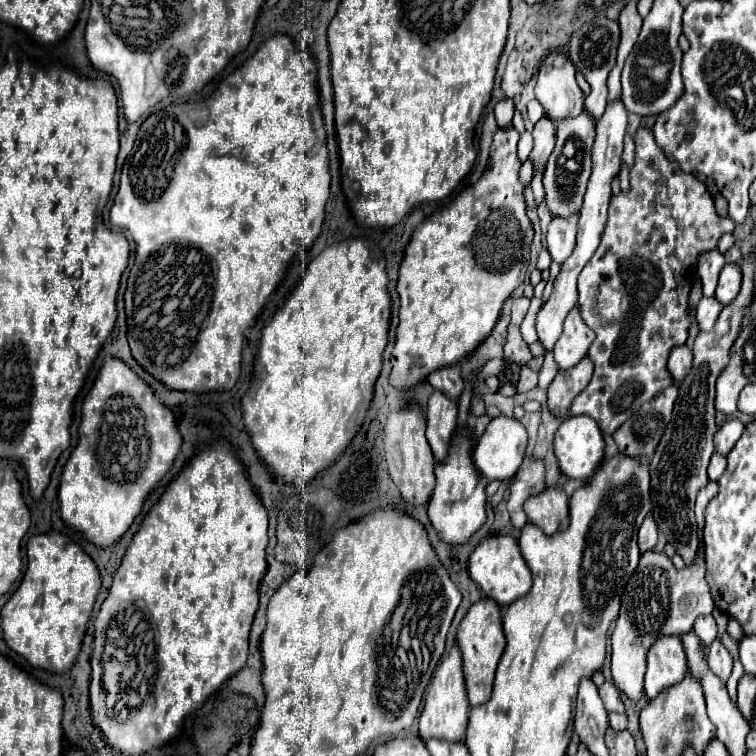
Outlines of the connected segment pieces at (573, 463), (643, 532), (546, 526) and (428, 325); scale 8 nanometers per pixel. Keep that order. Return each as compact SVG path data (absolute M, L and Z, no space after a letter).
M569 417L555 433L555 457L561 473L571 479L589 479L603 459L603 435L591 417Z
M647 515L639 529L639 549L641 549L641 553L653 551L655 545L657 545L657 523L651 515Z
M545 487L541 493L533 495L524 504L529 523L537 525L545 535L553 535L567 525L567 493L561 487Z
M499 127L493 135L489 167L483 171L479 181L465 187L453 203L427 217L411 235L397 281L401 307L397 343L391 359L391 383L395 387L409 389L425 379L435 367L455 365L459 359L467 357L491 333L503 301L525 279L533 227L525 213L525 185L519 181L521 161L517 159L517 141L519 131L513 127Z

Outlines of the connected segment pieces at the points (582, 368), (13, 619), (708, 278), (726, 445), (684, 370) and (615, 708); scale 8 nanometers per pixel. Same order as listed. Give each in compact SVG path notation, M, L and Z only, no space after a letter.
M583 357L575 367L567 371L557 371L555 379L547 389L547 403L551 413L555 415L565 413L573 397L577 397L577 393L581 393L589 385L591 373L593 373L593 361L589 357Z
M33 535L27 541L27 571L19 589L1 611L3 639L33 667L65 673L79 649L101 589L101 575L91 557L63 535Z
M717 249L707 251L705 255L699 257L697 273L699 273L701 283L703 283L703 297L711 297L715 293L717 277L719 277L723 265L725 265L725 259L723 259L723 255Z
M733 419L733 421L727 421L717 433L715 433L715 453L719 455L727 455L735 443L739 441L739 437L743 435L743 429L745 425L739 421L739 419Z
M687 347L673 349L673 353L671 353L669 361L667 361L667 369L669 369L671 377L673 377L673 383L679 385L685 379L685 375L689 375L691 361L693 361L691 349L687 349Z
M605 681L605 685L599 689L599 695L601 695L601 699L603 699L605 709L607 709L609 715L611 713L625 713L625 705L621 701L621 693L617 691L617 687L613 683Z

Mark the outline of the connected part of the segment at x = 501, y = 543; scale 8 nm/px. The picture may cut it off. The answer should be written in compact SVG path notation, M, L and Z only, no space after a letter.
M491 535L483 541L479 541L479 545L473 549L471 557L469 557L469 575L471 579L481 587L481 591L493 599L499 607L507 607L511 605L515 599L523 597L529 589L531 589L531 573L529 567L525 563L525 559L521 557L519 545L511 535Z

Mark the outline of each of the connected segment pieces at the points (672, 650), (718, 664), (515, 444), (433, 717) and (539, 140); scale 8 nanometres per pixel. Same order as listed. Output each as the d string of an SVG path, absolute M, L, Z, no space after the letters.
M665 635L659 637L647 653L647 673L645 673L645 695L649 699L657 697L667 687L681 681L687 671L685 649L681 637Z
M713 641L713 645L709 647L709 667L711 671L725 683L731 675L731 667L733 667L733 657L731 653L717 641Z
M495 417L487 425L485 433L477 439L475 453L473 453L473 463L479 469L479 473L483 477L487 477L489 481L505 481L505 479L511 479L517 473L519 465L523 463L525 449L527 449L525 427L513 417Z
M457 645L451 647L451 651L439 661L431 681L429 689L425 693L425 705L419 717L419 735L421 739L445 739L445 741L461 741L465 737L467 729L467 717L469 717L469 701L467 701L467 687L463 677L463 659Z
M541 117L533 129L535 147L531 151L531 159L535 165L545 165L555 147L555 123L551 117Z

